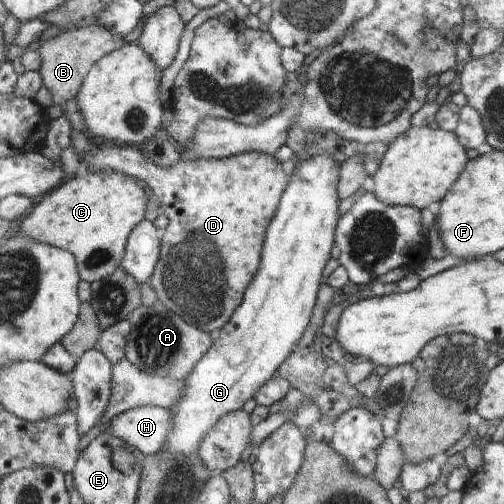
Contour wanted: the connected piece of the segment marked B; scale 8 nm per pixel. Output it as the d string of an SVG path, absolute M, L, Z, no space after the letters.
M100 25L68 28L65 32L42 42L42 45L37 48L42 56L42 66L37 71L41 73L42 84L52 94L54 104L64 104L68 103L70 99L75 99L78 92L81 92L82 84L92 70L93 64L124 45L122 36L114 36L110 30L106 30L104 26Z

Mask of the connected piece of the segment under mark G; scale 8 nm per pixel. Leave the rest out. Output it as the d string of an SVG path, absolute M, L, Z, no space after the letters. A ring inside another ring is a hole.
M316 154L306 160L295 160L292 176L280 197L274 218L266 228L260 268L246 287L242 302L235 308L230 320L218 332L210 350L200 358L190 376L182 398L170 408L174 414L172 432L162 450L174 458L196 456L202 440L210 428L225 414L242 410L250 398L256 396L262 384L274 376L277 368L292 354L292 346L300 340L310 324L312 311L321 285L322 270L330 260L338 222L338 164L328 154Z

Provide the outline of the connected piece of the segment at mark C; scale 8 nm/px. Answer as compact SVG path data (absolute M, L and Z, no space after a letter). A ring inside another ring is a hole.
M102 171L100 174L90 173L86 176L72 178L59 184L45 195L32 212L22 218L20 238L30 238L38 244L49 244L73 253L78 263L78 272L83 281L93 283L109 276L118 268L124 258L126 244L130 233L142 220L146 212L146 204L151 193L145 185L131 176L116 171Z

